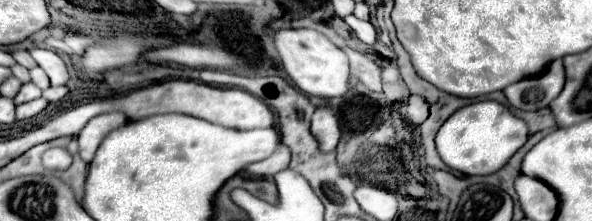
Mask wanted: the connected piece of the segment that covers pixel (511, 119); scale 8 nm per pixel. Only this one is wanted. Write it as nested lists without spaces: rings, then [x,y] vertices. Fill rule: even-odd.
[[[484,100],[474,102],[454,112],[440,128],[436,136],[436,148],[444,164],[462,174],[492,174],[500,170],[514,152],[528,140],[528,126],[516,118],[506,106]]]

